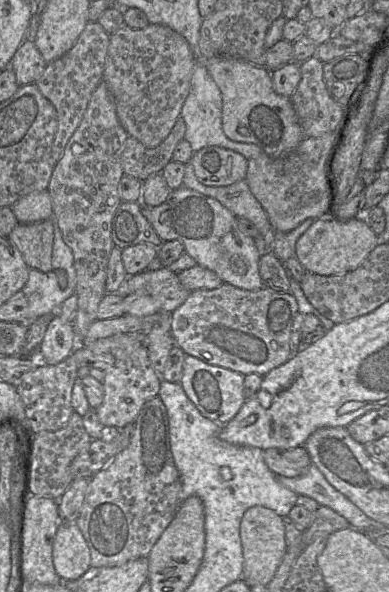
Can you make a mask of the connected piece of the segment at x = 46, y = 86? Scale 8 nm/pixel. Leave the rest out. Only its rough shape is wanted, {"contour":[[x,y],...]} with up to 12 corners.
{"contour":[[88,22],[35,82],[57,112],[58,162],[102,81],[110,34]]}

